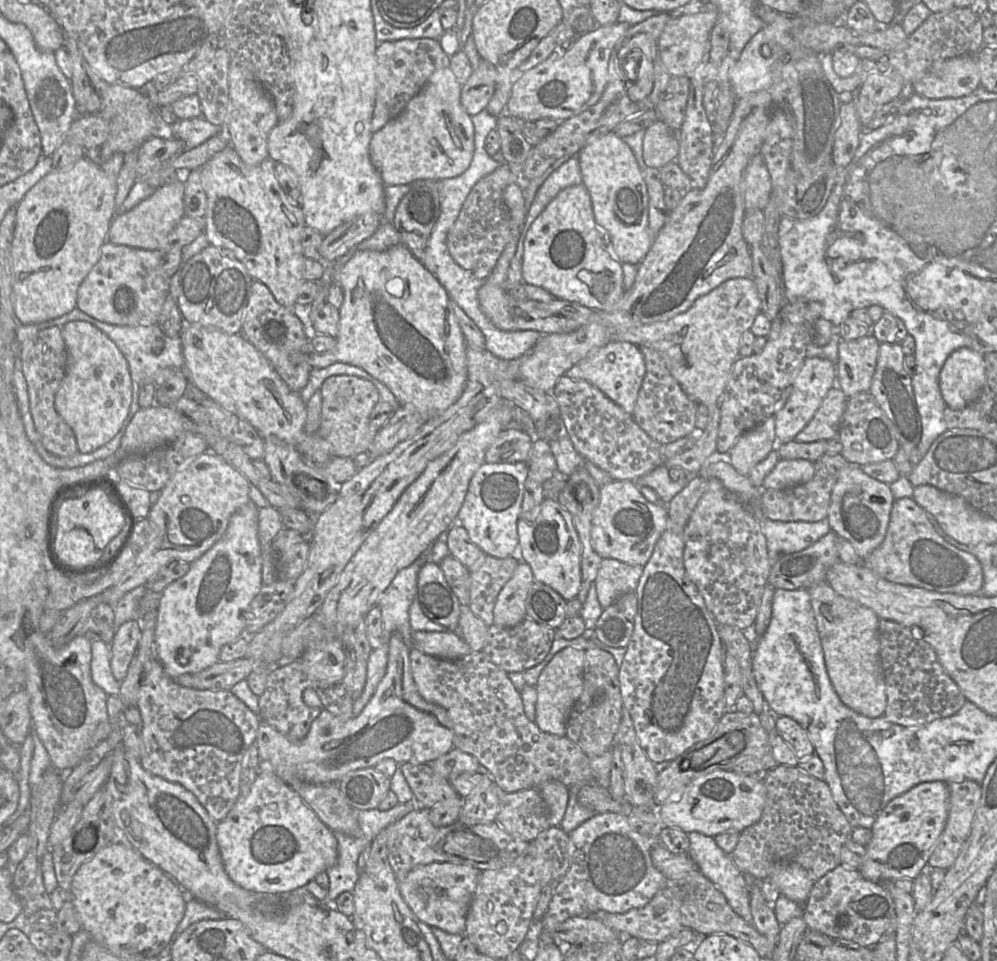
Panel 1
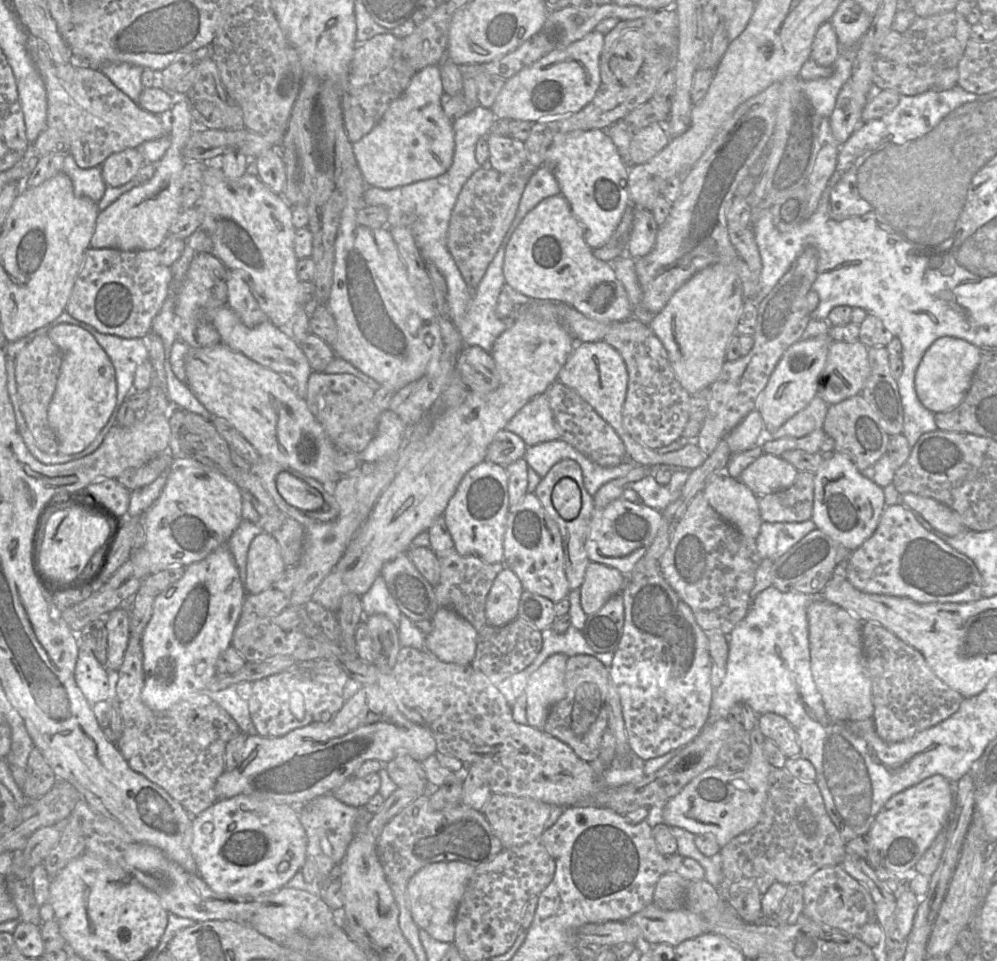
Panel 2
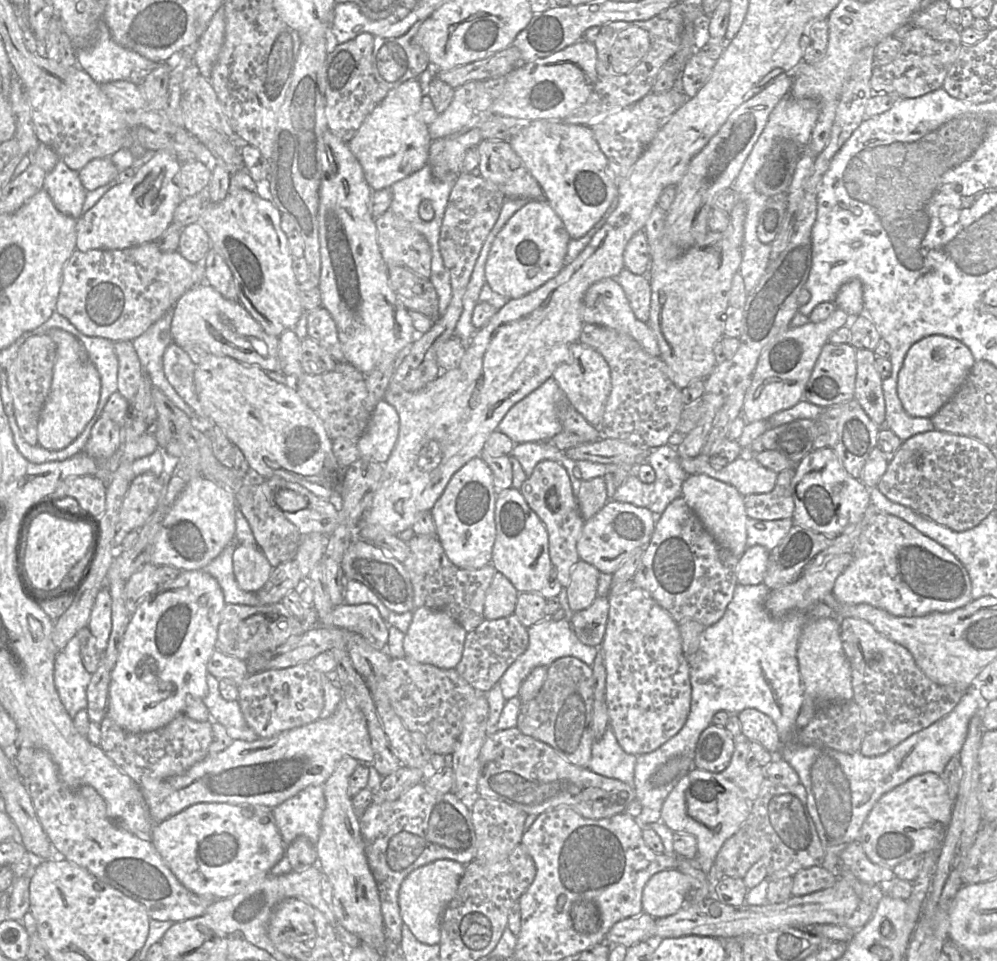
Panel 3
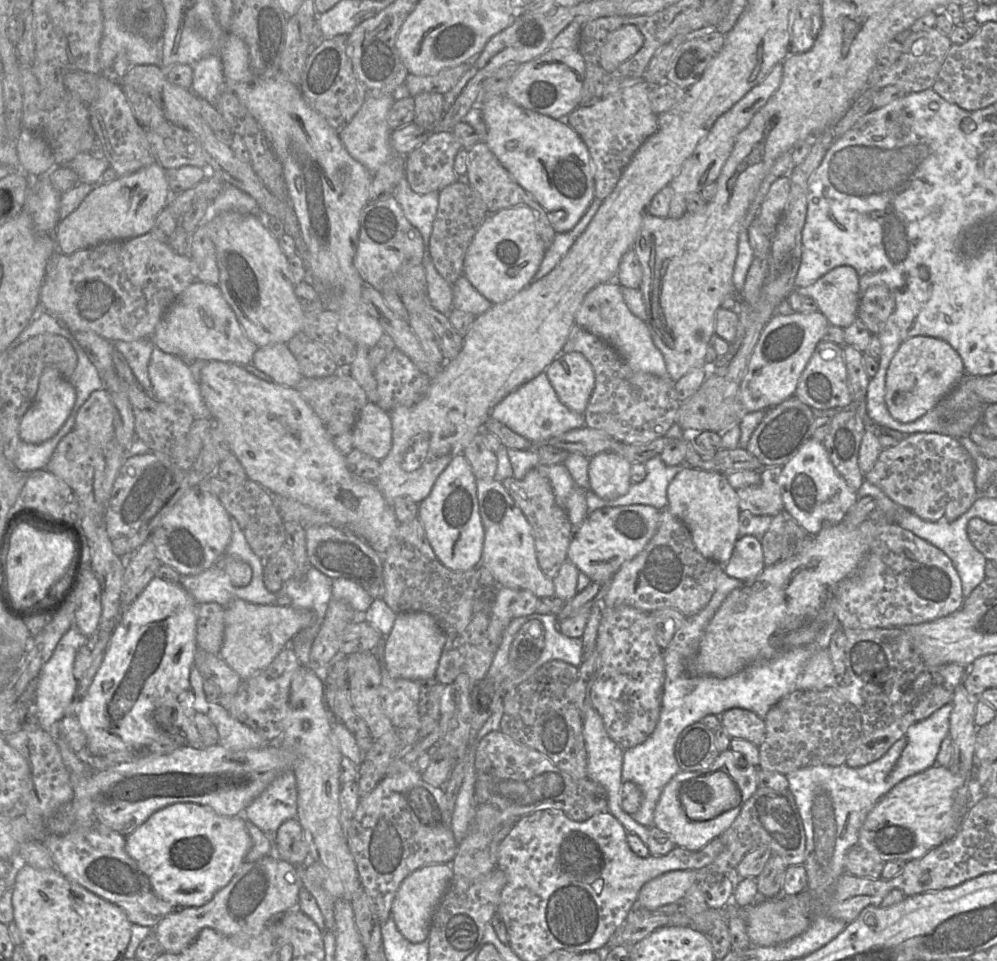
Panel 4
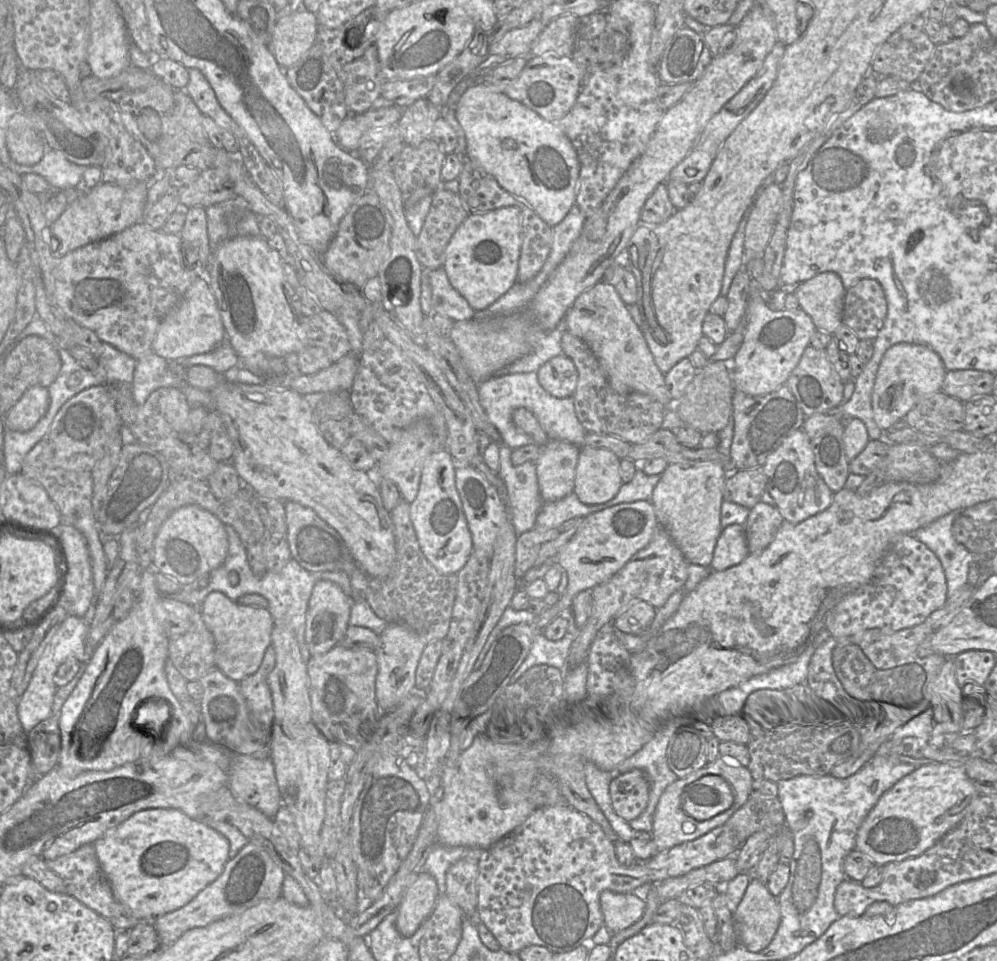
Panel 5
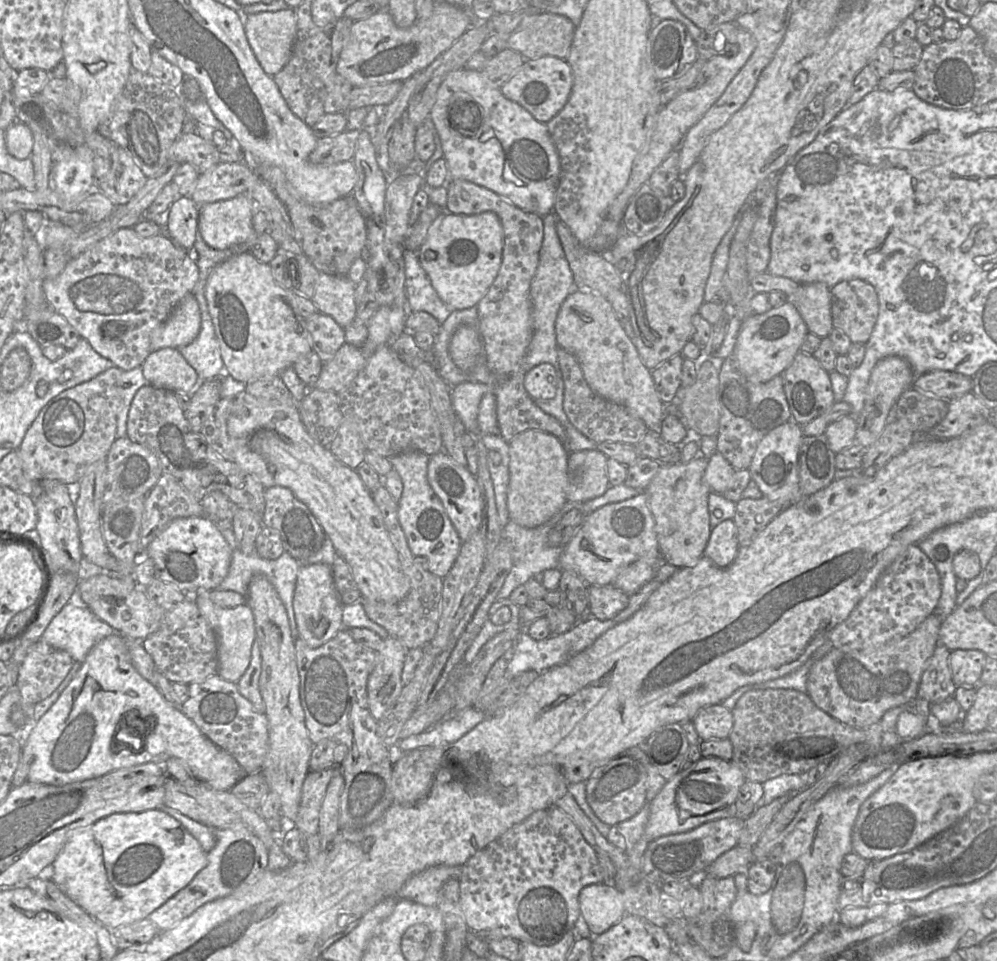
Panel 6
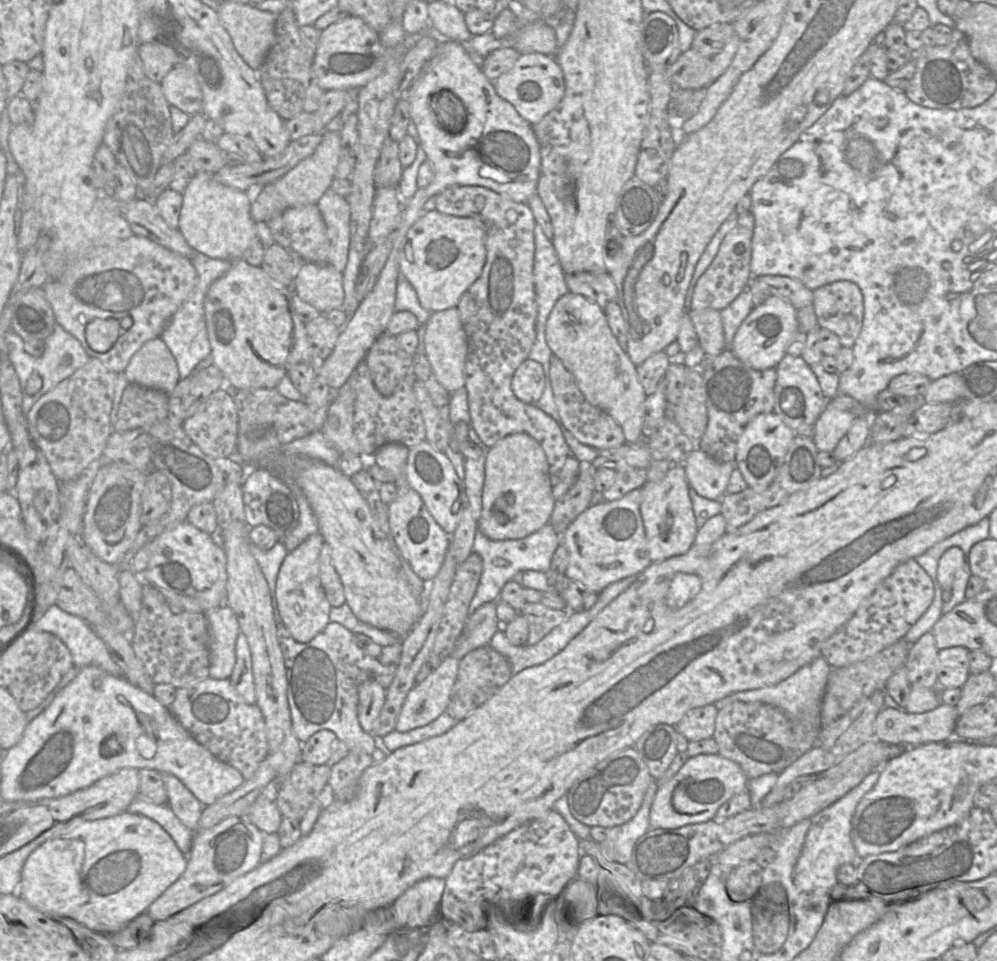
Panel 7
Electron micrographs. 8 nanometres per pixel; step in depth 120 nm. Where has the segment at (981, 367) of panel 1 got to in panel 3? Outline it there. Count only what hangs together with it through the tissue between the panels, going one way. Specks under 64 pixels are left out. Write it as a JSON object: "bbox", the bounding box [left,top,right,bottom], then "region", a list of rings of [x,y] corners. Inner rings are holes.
{"bbox":[897,335,975,418],"region":[[[929,335],[908,350],[898,374],[897,393],[911,416],[931,418],[954,395],[975,363],[970,349],[960,340],[945,335]]]}

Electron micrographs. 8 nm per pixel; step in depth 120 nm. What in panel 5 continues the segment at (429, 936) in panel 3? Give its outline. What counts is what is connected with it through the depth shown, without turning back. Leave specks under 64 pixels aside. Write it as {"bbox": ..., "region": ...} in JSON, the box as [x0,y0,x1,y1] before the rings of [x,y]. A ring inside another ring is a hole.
{"bbox":[396,872,438,937],"region":[[[419,872],[396,910],[398,932],[404,937],[411,937],[430,915],[438,896],[435,878],[426,872]]]}

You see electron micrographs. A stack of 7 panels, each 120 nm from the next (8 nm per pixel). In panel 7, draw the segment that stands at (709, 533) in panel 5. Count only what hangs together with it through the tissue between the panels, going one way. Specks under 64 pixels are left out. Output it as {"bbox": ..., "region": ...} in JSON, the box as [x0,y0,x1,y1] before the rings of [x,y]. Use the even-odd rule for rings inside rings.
{"bbox":[640,463,698,562],"region":[[[682,463],[673,465],[664,478],[655,482],[646,482],[643,488],[640,514],[643,520],[650,560],[660,562],[673,556],[686,553],[695,542],[698,531],[692,501],[689,495],[690,486]]]}

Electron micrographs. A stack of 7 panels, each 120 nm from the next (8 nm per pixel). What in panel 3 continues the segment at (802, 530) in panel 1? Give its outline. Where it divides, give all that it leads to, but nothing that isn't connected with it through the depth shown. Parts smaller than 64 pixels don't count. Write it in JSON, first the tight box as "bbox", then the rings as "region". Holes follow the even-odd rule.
{"bbox":[747,517,794,551],"region":[[[748,517],[747,547],[761,545],[771,551],[777,547],[794,525],[791,519],[757,520]]]}

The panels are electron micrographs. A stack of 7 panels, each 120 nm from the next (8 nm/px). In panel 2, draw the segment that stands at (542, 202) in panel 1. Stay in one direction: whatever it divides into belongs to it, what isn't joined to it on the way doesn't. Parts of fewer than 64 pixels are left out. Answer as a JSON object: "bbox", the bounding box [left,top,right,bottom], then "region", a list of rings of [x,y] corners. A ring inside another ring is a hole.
{"bbox":[505,166,560,238],"region":[[[545,166],[540,167],[529,179],[522,193],[517,212],[505,238],[510,238],[524,216],[540,201],[560,193],[558,182]]]}

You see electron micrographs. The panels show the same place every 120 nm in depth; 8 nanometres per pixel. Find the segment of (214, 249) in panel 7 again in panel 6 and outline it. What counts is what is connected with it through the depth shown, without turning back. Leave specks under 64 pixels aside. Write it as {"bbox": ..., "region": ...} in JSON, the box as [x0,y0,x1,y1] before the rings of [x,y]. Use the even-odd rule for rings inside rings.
{"bbox":[198,194,260,250],"region":[[[250,194],[199,205],[198,234],[216,250],[226,250],[257,236],[253,215],[260,209]]]}

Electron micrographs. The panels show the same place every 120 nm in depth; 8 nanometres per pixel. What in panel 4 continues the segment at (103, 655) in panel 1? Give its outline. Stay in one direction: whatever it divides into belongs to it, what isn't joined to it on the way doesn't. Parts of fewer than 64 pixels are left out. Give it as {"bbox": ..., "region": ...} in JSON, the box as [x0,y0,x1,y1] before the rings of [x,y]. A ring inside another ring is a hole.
{"bbox":[26,627,88,741],"region":[[[77,627],[69,629],[57,644],[52,656],[42,667],[33,694],[32,714],[26,723],[35,723],[43,731],[48,732],[56,741],[62,739],[59,733],[60,722],[69,714],[79,680],[73,674],[74,661],[77,651],[88,643],[88,637]]]}

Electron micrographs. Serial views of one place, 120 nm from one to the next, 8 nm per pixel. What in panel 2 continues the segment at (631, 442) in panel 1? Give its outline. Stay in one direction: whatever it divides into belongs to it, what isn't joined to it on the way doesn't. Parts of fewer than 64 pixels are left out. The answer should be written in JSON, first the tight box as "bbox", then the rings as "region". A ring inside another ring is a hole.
{"bbox":[546,380,629,466],"region":[[[556,380],[546,392],[562,440],[600,466],[616,466],[629,460],[624,444],[614,429],[574,390]]]}

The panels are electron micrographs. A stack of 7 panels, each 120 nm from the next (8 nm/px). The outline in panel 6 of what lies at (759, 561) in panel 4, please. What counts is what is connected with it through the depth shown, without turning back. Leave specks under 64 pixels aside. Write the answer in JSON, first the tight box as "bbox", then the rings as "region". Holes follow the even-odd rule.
{"bbox":[703,519,738,567],"region":[[[729,519],[711,530],[703,556],[718,567],[727,567],[734,561],[738,549],[737,529],[734,521]]]}

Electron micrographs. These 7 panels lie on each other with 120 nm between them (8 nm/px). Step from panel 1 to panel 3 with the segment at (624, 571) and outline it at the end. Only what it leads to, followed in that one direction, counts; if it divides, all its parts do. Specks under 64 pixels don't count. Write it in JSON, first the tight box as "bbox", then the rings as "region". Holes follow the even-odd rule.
{"bbox":[566,560,599,612],"region":[[[579,560],[572,566],[566,592],[573,612],[588,608],[597,598],[599,575],[598,569],[585,561]]]}

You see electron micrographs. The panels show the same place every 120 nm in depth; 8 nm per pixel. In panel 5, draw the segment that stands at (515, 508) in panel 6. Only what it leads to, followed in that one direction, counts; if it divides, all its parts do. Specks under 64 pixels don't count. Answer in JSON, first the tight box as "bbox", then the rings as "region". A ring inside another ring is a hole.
{"bbox":[534,439,581,503],"region":[[[548,439],[534,461],[543,503],[559,500],[573,491],[581,447],[559,439]]]}

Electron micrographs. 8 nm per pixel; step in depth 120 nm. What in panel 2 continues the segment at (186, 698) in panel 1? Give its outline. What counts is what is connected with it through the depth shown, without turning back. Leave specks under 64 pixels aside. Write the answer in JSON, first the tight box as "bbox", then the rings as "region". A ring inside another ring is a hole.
{"bbox":[111,619,241,816],"region":[[[130,619],[131,623],[131,631],[130,631],[130,647],[129,651],[126,654],[126,659],[124,661],[123,666],[121,669],[119,669],[117,672],[118,674],[118,681],[115,688],[115,699],[113,699],[113,702],[111,703],[117,703],[119,712],[122,717],[123,722],[123,732],[122,735],[116,740],[115,745],[121,752],[122,756],[127,761],[128,765],[132,770],[135,772],[138,772],[145,776],[147,779],[149,779],[151,782],[157,784],[161,788],[163,788],[173,799],[175,799],[177,802],[179,802],[189,814],[192,816],[196,816],[209,808],[211,805],[213,805],[217,801],[217,797],[215,794],[214,786],[216,783],[216,780],[218,777],[225,771],[225,749],[228,744],[228,742],[233,739],[235,736],[241,734],[240,728],[235,722],[235,720],[219,705],[216,703],[212,703],[211,705],[207,707],[199,707],[196,705],[193,705],[187,701],[180,701],[177,704],[173,705],[171,708],[157,712],[151,710],[143,701],[142,701],[142,690],[145,683],[145,674],[143,670],[143,650],[142,650],[142,644],[137,639],[137,633],[135,632],[135,619]]]}

